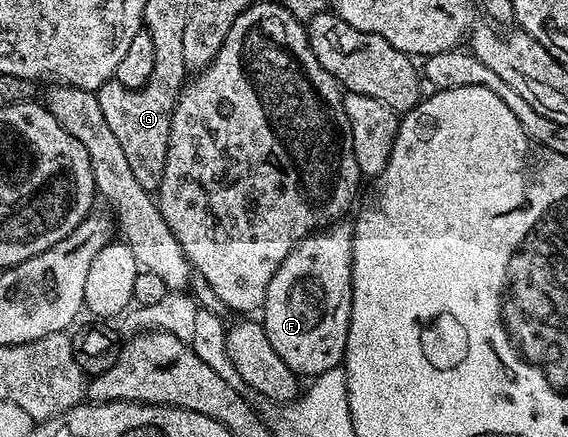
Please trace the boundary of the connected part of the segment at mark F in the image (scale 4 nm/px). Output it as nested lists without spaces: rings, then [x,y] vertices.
[[[338,220],[333,225],[325,227],[324,230],[318,230],[316,234],[308,234],[289,253],[287,260],[283,260],[283,264],[279,264],[275,276],[271,276],[271,284],[267,284],[267,296],[263,307],[263,315],[265,314],[263,325],[267,332],[267,340],[271,340],[271,348],[275,348],[275,352],[279,352],[279,356],[283,359],[283,364],[287,364],[287,368],[291,368],[298,376],[322,374],[331,368],[342,365],[345,360],[345,345],[347,344],[347,332],[349,331],[349,321],[351,320],[350,298],[353,297],[353,222],[345,221]]]

